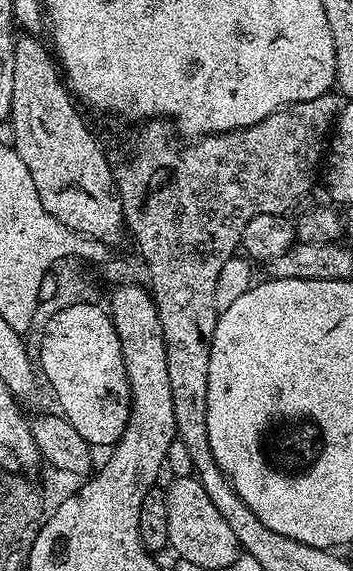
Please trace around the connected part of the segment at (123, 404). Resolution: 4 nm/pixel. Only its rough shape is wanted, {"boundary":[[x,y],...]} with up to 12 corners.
{"boundary":[[72,302],[49,314],[39,370],[90,447],[129,419],[112,317]]}

